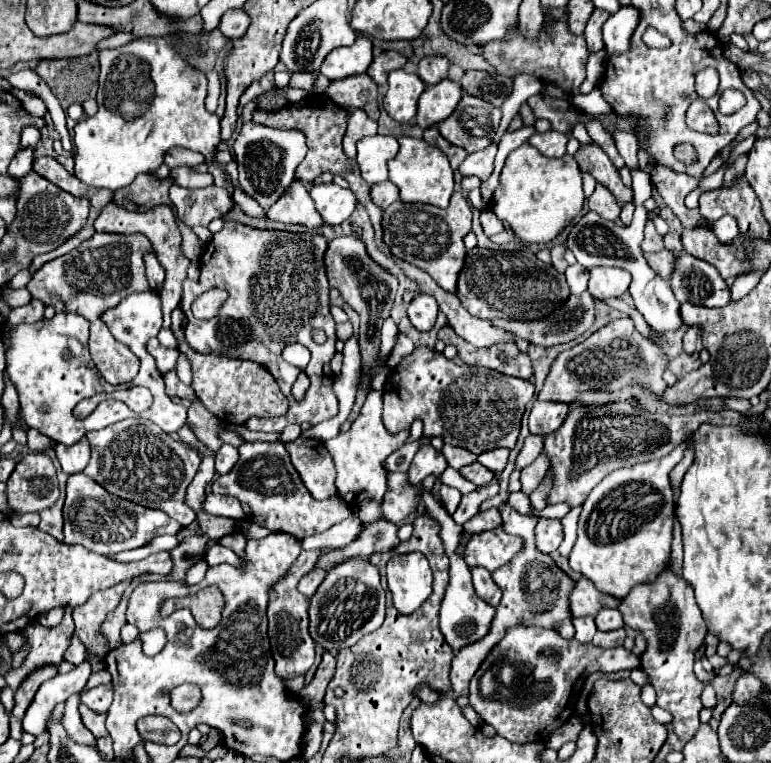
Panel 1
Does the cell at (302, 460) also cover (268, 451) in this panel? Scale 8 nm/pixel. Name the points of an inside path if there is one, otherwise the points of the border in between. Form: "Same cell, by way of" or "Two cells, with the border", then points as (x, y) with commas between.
Two cells, with the border (285, 444), (295, 470), (299, 473), (305, 488), (309, 490), (313, 498), (323, 501), (338, 495)

